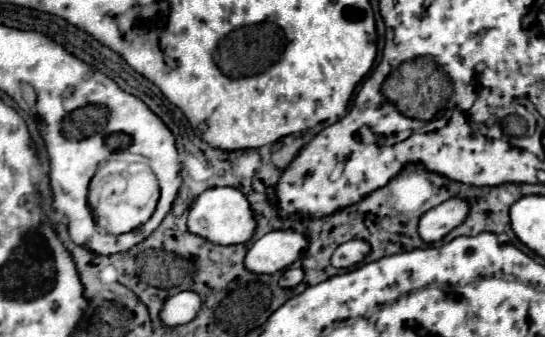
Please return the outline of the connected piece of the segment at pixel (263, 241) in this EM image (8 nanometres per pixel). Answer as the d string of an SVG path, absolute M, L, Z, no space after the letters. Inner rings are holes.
M292 228L274 230L254 242L244 264L256 274L274 274L302 258L308 246L310 238L302 236L302 232L294 232Z

